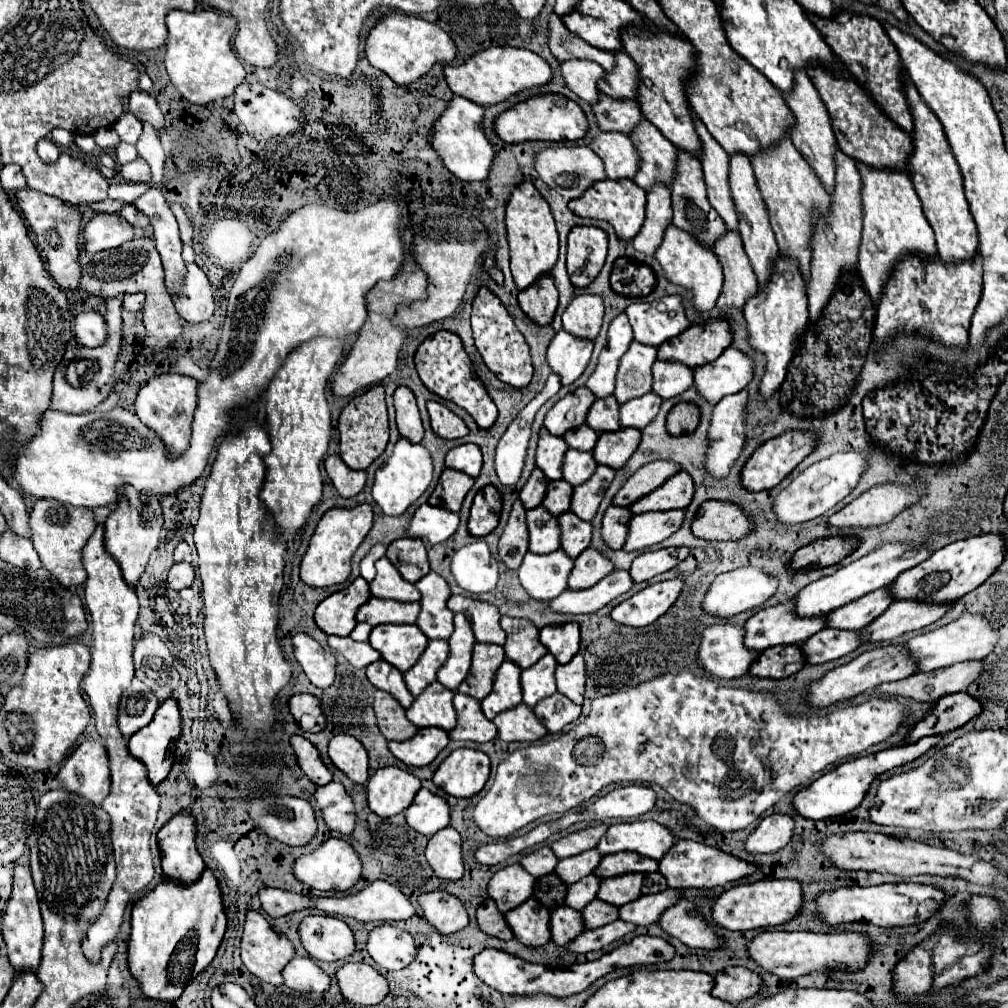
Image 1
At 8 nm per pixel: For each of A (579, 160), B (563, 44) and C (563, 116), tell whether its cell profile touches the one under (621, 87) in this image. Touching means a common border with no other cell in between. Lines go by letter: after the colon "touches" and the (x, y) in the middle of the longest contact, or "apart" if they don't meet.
A: apart
B: touches (614, 62)
C: apart

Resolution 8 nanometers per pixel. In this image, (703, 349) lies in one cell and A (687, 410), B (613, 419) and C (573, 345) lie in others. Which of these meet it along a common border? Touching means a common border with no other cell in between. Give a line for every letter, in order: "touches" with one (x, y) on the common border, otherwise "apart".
A: apart
B: apart
C: apart

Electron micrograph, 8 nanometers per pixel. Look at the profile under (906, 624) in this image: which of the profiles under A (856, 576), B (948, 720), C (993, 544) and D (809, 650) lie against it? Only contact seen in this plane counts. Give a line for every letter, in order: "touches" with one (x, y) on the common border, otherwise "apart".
A: apart
B: apart
C: touches (923, 601)
D: touches (862, 636)

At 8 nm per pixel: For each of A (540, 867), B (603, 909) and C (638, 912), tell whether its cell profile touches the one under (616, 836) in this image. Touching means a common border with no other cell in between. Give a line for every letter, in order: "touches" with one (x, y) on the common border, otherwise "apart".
A: apart
B: apart
C: apart

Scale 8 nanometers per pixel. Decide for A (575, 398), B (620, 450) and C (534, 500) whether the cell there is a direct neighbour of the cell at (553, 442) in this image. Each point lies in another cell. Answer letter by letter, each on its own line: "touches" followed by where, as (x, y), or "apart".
A: touches (551, 432)
B: apart
C: touches (543, 472)

